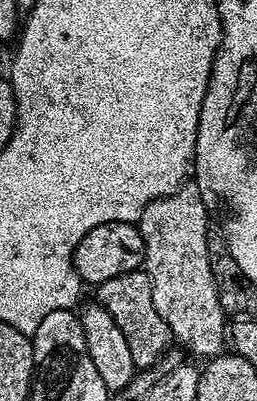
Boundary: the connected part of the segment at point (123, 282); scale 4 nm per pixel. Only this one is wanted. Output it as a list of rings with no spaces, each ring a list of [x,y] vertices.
[[[140,268],[133,272],[125,272],[121,276],[113,276],[113,280],[105,280],[97,287],[98,305],[103,306],[125,335],[125,344],[129,344],[129,353],[133,356],[133,364],[139,370],[150,370],[155,363],[172,349],[173,339],[169,324],[161,320],[157,308],[153,308],[153,288],[147,271]]]

